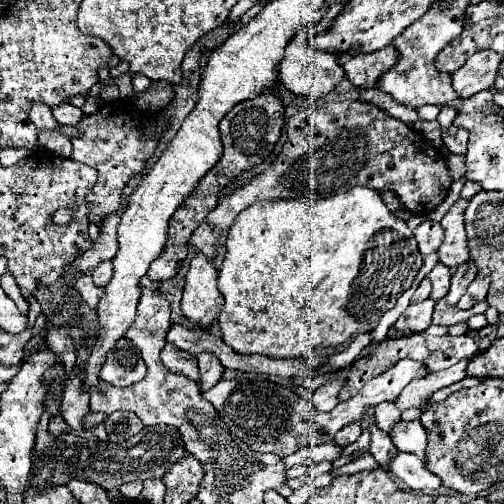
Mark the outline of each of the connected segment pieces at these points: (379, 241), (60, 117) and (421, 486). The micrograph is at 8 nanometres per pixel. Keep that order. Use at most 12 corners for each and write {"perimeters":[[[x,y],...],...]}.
{"perimeters":[[[370,188],[258,202],[226,236],[222,340],[310,356],[412,286]],[[70,104],[52,108],[60,126],[74,126],[82,110]],[[398,452],[390,472],[412,490],[442,486],[418,456]]]}

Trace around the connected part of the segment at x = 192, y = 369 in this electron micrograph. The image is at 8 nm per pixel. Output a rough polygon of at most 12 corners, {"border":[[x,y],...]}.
{"border":[[172,344],[162,350],[162,362],[174,372],[200,382],[194,354]]}

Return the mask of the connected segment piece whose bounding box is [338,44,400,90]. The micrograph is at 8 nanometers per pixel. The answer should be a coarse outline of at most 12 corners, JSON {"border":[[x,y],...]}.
{"border":[[388,44],[374,54],[338,56],[356,88],[374,88],[400,54]]}

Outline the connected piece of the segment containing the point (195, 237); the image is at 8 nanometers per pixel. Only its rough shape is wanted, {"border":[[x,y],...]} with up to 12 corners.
{"border":[[202,222],[192,234],[194,250],[216,254],[220,232]]}

